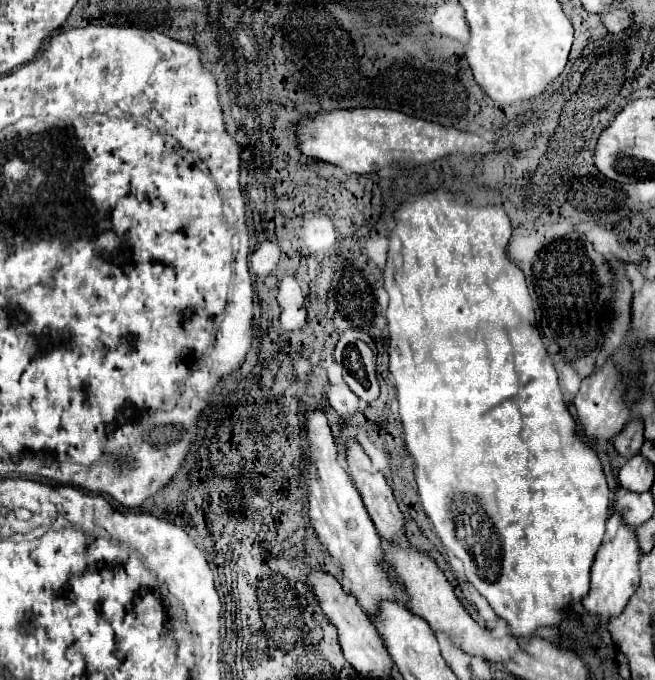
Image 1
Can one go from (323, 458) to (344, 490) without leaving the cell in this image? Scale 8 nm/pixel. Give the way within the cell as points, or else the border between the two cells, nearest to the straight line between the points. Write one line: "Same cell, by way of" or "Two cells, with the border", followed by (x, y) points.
Same cell, by way of (333, 474)

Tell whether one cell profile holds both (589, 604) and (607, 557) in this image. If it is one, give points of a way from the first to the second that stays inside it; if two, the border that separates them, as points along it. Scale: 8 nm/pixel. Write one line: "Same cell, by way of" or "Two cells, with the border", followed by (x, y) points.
Same cell, by way of (616, 562), (611, 553)

